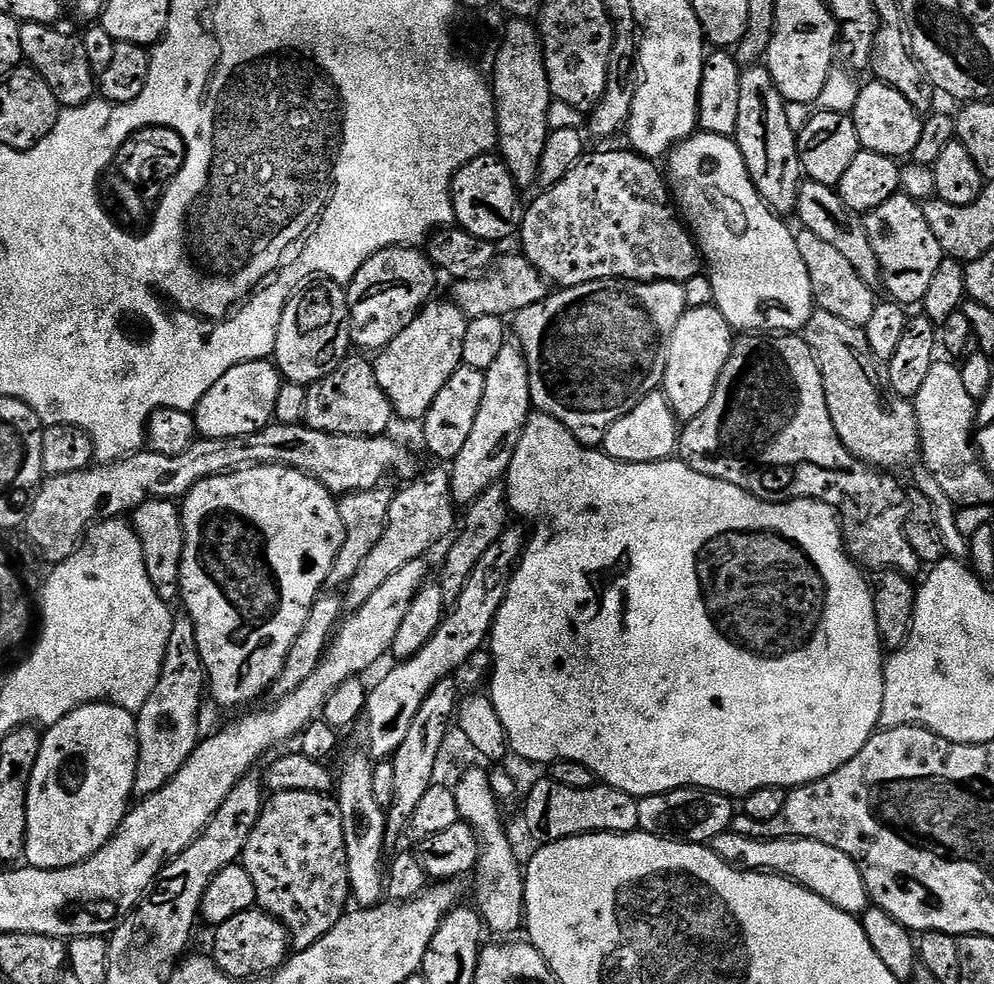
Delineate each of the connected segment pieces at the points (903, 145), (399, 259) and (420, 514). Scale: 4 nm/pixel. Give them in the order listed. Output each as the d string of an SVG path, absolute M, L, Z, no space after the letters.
M875 78L869 79L869 81L868 85L865 83L861 87L858 102L850 113L854 122L854 130L858 130L858 142L861 149L874 154L886 154L893 158L911 157L914 146L918 146L918 137L922 135L924 120L921 113L916 112L914 106L910 106L910 102L906 102L906 98L902 98L902 94L898 94L898 90L894 90L894 86L883 84L882 81Z
M416 246L387 248L371 256L346 288L352 344L369 348L372 354L376 354L391 340L398 338L420 309L433 299L436 276L438 272L432 261Z
M436 467L440 468L432 468L420 477L417 475L409 479L405 483L409 484L393 495L390 514L386 518L382 538L378 538L378 546L370 550L370 555L366 557L366 562L362 562L358 574L354 574L354 578L350 578L350 582L343 589L345 613L351 614L366 606L366 601L392 575L398 574L402 566L425 559L429 555L427 552L435 544L443 545L453 535L454 525L458 520L458 508L452 498L452 478L447 467Z

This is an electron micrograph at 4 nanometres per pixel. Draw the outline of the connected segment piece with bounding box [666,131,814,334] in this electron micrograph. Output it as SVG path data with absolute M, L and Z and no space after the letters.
M697 131L672 149L666 163L666 176L678 211L692 233L714 286L714 307L724 315L728 325L744 334L799 333L814 311L810 274L806 262L802 262L802 254L798 254L793 229L788 229L758 194L735 139Z

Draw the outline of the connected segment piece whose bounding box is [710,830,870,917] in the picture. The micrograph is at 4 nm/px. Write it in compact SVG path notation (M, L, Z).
M726 831L718 834L710 845L731 868L742 868L749 872L771 872L785 876L795 884L801 884L806 890L818 894L830 906L859 917L870 906L866 882L858 866L842 850L826 846L826 842L817 840L750 840L739 836L737 832Z

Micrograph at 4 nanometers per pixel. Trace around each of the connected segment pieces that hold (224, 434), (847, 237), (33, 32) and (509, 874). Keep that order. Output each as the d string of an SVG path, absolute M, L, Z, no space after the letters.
M271 359L251 360L245 364L234 366L202 394L202 402L194 409L196 417L197 433L203 438L238 438L242 434L254 434L262 430L266 425L273 423L274 402L278 402L278 390L282 383L280 369L276 367Z
M809 179L803 181L795 213L805 231L822 238L822 242L834 246L834 250L839 250L850 261L850 266L854 266L854 270L858 270L858 278L862 278L862 282L866 282L866 286L870 286L874 290L881 287L882 277L878 254L874 254L874 248L870 246L870 238L866 234L864 221L840 201L840 194L836 188Z
M21 23L22 54L25 61L42 78L46 78L46 86L54 90L54 98L61 109L77 108L88 104L98 92L98 73L90 66L86 58L86 46L79 35L67 36L59 32L59 27L46 24Z
M468 768L454 784L458 814L465 820L480 838L480 857L476 862L476 901L475 907L480 913L484 927L493 937L508 938L511 932L521 931L524 918L524 873L522 864L516 861L516 852L512 849L512 840L504 833L504 824L500 821L500 804L492 788L491 775L480 768Z

